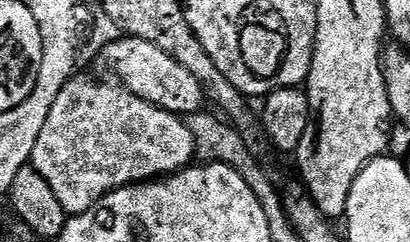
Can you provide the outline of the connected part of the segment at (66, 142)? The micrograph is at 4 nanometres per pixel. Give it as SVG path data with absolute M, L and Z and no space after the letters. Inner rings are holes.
M72 77L66 88L62 88L58 100L54 100L54 108L50 108L50 116L38 136L38 144L34 144L30 163L50 184L51 191L68 216L86 212L112 190L120 190L133 182L147 182L176 174L193 165L196 141L181 115L166 112L134 96L115 81L95 82L92 78L80 77Z

